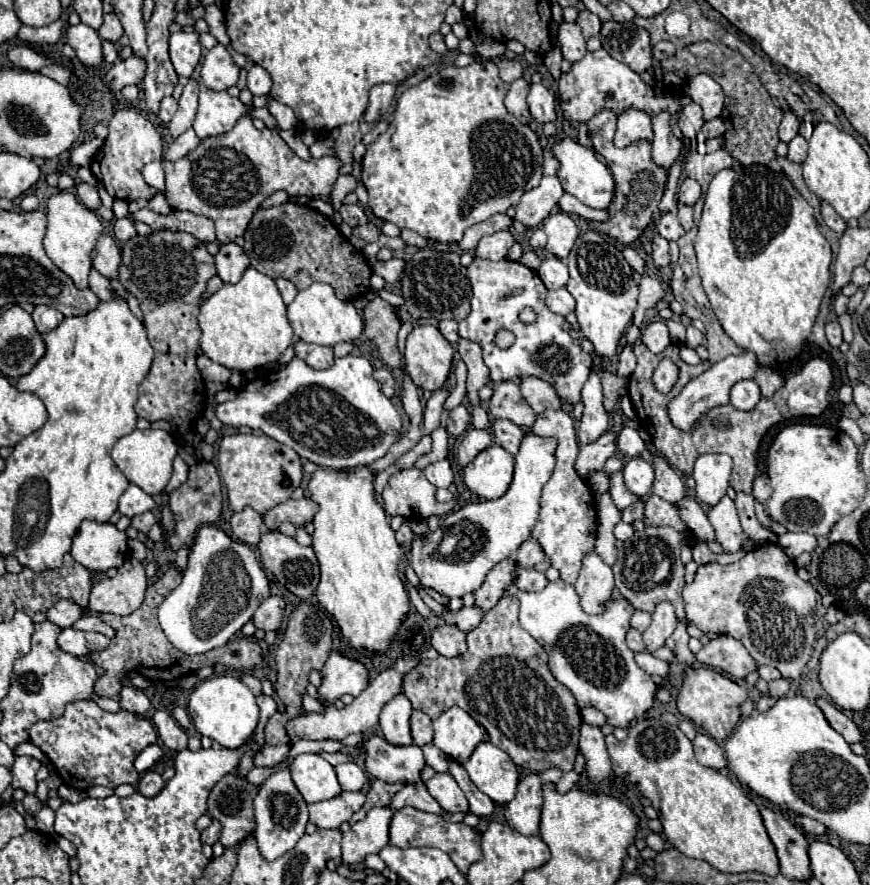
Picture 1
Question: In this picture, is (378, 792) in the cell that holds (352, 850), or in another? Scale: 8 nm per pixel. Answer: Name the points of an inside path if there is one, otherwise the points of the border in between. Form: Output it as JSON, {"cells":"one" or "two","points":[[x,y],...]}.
{"cells":"two","points":[[351,824],[355,824],[359,821],[362,821],[367,816],[367,813],[369,813],[369,811],[373,807],[389,806]]}

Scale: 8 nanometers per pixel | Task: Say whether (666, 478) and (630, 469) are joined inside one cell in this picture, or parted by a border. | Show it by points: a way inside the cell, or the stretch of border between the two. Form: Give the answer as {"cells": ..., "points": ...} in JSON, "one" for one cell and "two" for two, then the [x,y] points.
{"cells":"two","points":[[649,457],[649,460],[650,462],[652,462],[655,470],[654,483],[650,494]]}

